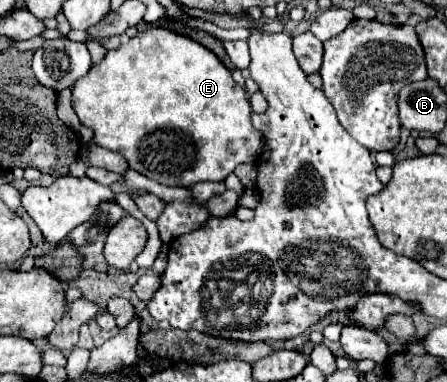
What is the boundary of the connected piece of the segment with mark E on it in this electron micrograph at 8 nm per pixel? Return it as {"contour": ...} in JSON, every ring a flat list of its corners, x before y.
{"contour":[[150,28,150,30,144,30,140,34,136,34,134,38,130,40,124,40,120,44,120,48,116,50,108,50,108,54,104,56,102,62,94,64,90,68,90,72,82,78,78,78,72,86,72,108,80,120,82,126,90,128,94,132,94,138,92,142,96,146,102,146,102,148,108,148,108,150,114,150,114,152,120,152,128,166,140,174,144,174,146,178,150,180,156,180,164,186,182,186,184,188,190,188,194,186,196,182,204,182,204,180,212,180,212,182,220,182,224,180,230,172,234,172,234,168,238,164,254,164,264,148,264,136,252,126,250,122,250,104,248,104,248,98,246,98,246,92,242,86,238,86,230,74,230,70,216,58,216,54,212,54,208,48,204,48,202,44,198,44,196,40,188,38,188,36,182,36,182,34,176,34,168,28]]}

